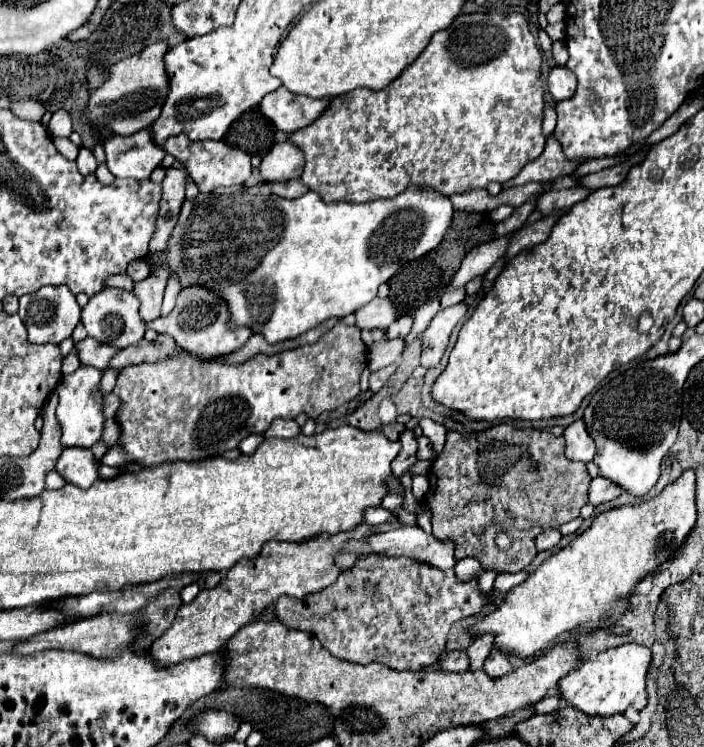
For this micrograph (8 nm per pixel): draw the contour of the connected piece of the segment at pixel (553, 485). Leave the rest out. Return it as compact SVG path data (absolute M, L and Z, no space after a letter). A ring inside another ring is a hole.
M495 425L491 429L485 429L485 431L475 431L475 433L457 433L457 431L449 431L447 433L447 439L445 439L445 445L443 445L443 451L441 455L433 461L431 469L429 469L429 491L423 499L423 505L431 511L431 527L433 527L433 535L435 539L439 541L451 541L455 545L455 559L465 559L465 557L475 557L479 559L481 567L483 569L493 569L493 571L505 571L505 573L517 573L521 571L525 565L529 565L533 561L533 557L537 555L537 549L535 549L535 537L541 533L541 531L547 531L547 529L559 529L561 525L569 523L571 519L579 517L579 509L587 503L587 487L591 483L591 477L587 475L585 471L585 465L583 463L577 463L577 461L571 461L565 457L563 453L563 447L565 447L565 441L563 437L555 437L553 433L545 431L545 429L513 429L511 425ZM499 533L507 533L513 541L511 541L511 547L509 549L499 549L495 539Z

